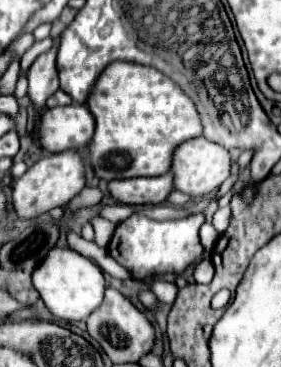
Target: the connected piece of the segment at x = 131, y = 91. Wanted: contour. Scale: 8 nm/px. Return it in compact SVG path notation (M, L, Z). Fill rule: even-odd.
M113 61L97 77L87 107L95 117L95 135L89 143L89 161L103 181L129 177L157 177L171 169L175 147L203 131L193 101L167 75L153 67Z

